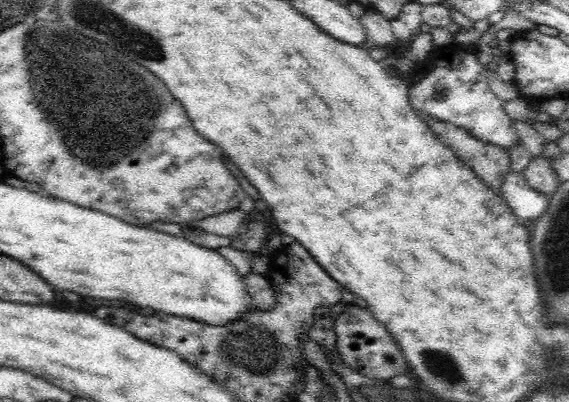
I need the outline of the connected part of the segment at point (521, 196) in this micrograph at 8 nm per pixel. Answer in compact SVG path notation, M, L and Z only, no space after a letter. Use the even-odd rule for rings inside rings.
M510 171L501 188L502 197L512 211L526 219L524 223L534 223L549 205L549 195L530 188L522 174Z

